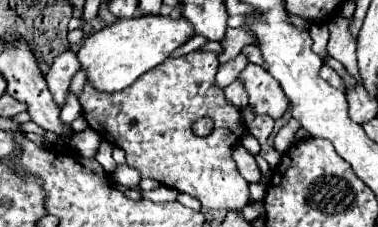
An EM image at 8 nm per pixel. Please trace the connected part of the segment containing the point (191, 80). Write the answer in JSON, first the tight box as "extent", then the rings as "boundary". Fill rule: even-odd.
{"extent":[79,51,249,211],"boundary":[[[193,51],[179,59],[167,59],[163,65],[147,71],[123,93],[95,93],[85,83],[79,101],[87,123],[105,141],[121,147],[127,153],[127,165],[137,169],[143,179],[149,177],[179,193],[187,193],[199,199],[205,209],[239,211],[249,203],[249,187],[235,167],[231,149],[245,133],[245,123],[241,111],[229,105],[223,91],[213,85],[217,67],[215,53]],[[201,117],[213,119],[213,133],[207,137],[193,133],[193,123]],[[211,155],[215,157],[215,183],[185,181],[187,171],[203,167],[199,163]]]}

